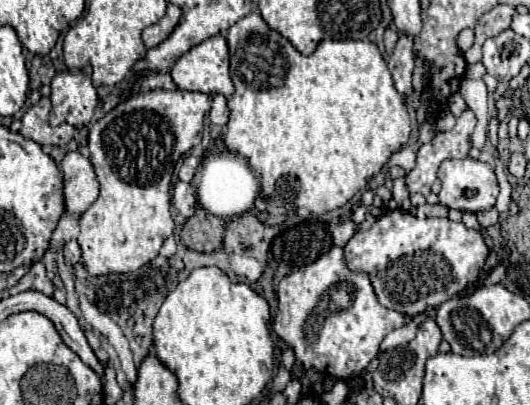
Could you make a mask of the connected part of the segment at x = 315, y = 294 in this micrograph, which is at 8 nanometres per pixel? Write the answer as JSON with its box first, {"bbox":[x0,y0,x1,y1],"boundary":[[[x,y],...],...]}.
{"bbox":[274,247,406,383],"boundary":[[[332,247],[318,261],[286,275],[278,285],[278,303],[274,333],[294,349],[304,369],[316,369],[342,381],[362,377],[364,383],[370,383],[372,373],[366,367],[376,357],[382,339],[406,323],[406,315],[380,305],[368,273],[346,267],[340,247]]]}

